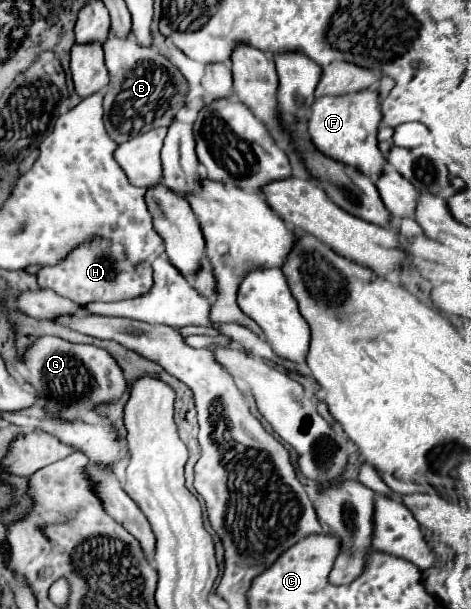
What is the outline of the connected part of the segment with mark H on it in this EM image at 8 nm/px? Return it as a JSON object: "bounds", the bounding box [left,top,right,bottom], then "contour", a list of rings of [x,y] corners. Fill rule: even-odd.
{"bounds":[38,242,152,304],"contour":[[[104,242],[82,246],[82,250],[76,250],[62,262],[62,266],[52,266],[38,272],[38,288],[50,288],[56,294],[70,298],[78,304],[90,304],[90,302],[118,302],[126,298],[136,298],[138,294],[144,294],[144,290],[150,290],[152,286],[152,266],[150,262],[142,262],[138,266],[130,266],[126,262],[126,256],[122,254],[122,248],[118,246],[106,246]]]}

